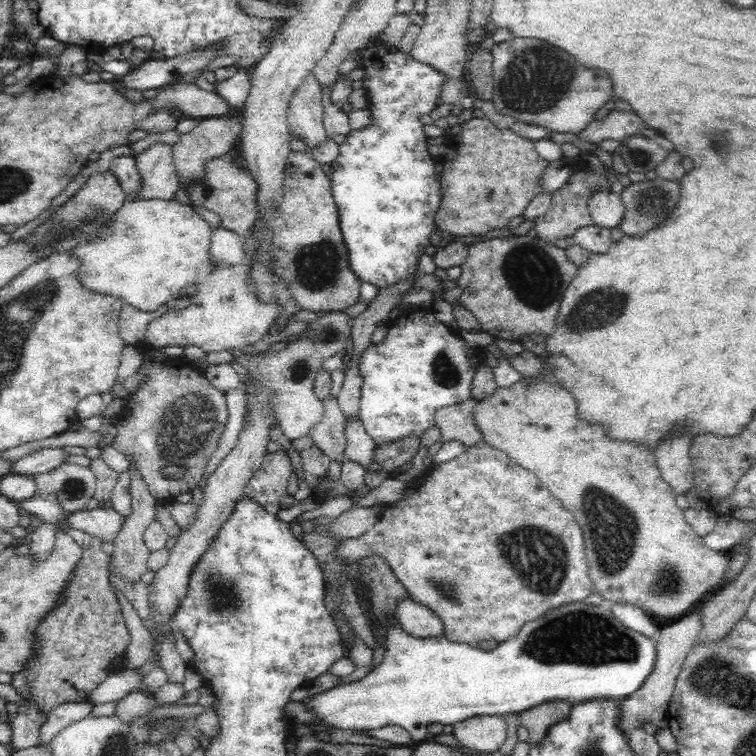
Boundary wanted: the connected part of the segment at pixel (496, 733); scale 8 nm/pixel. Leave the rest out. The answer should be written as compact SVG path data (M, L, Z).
M502 715L473 716L453 724L453 735L466 748L493 753L499 750L507 737L507 724Z

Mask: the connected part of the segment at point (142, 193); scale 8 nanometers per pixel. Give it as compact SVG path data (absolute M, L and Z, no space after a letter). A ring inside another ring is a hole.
M154 143L135 157L140 181L138 200L172 200L179 189L174 166L172 147L166 143Z

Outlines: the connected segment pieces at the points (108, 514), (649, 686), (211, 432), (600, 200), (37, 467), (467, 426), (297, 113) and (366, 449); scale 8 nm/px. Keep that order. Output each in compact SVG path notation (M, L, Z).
M97 508L73 512L62 520L66 530L81 530L102 542L113 542L123 525L123 515L115 508Z
M693 612L693 614L686 615L686 618L682 618L678 622L668 624L666 628L659 627L656 636L658 653L656 654L655 668L648 674L644 684L635 693L621 699L618 706L619 719L617 720L617 727L625 736L628 737L628 734L634 728L642 726L644 722L652 722L658 729L669 727L668 708L674 692L676 677L682 670L683 662L688 653L694 648L693 640L696 638L700 626L700 617L697 616L697 612Z
M144 342L138 344L137 349L141 350L144 358L137 372L143 376L147 374L147 379L136 393L130 394L126 410L114 420L117 434L111 446L122 452L128 458L130 467L142 474L144 483L147 483L148 490L156 500L175 498L177 494L191 492L202 479L209 459L218 446L228 420L225 394L212 386L198 368L180 368L180 376L176 376L174 372L178 366L170 366L170 357L164 357L160 349L154 349Z
M610 188L596 190L589 198L587 207L593 224L609 229L622 222L625 212L621 194L611 191Z
M41 448L14 462L11 473L21 476L38 476L66 464L67 450L60 448Z
M470 398L462 404L448 406L435 412L435 426L441 432L442 442L460 440L464 445L483 440L480 429L473 420L473 403Z
M309 72L308 75L302 79L302 83L295 91L293 91L292 98L289 99L287 108L287 124L291 131L290 134L296 137L302 137L306 143L304 153L311 155L311 149L324 143L328 139L324 122L324 113L322 108L322 85L318 82L315 75Z
M360 417L349 418L345 422L345 456L367 469L373 463L373 450L376 443L364 429Z

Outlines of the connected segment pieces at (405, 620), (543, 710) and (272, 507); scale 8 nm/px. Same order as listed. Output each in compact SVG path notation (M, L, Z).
M409 596L399 601L396 610L398 623L412 638L442 637L442 619Z
M548 701L520 713L520 722L529 732L528 742L539 745L546 740L551 727L570 716L572 703L569 701Z
M282 448L274 454L263 456L262 468L255 471L245 486L246 498L276 515L280 508L280 498L287 494L288 481L292 473L288 452Z

